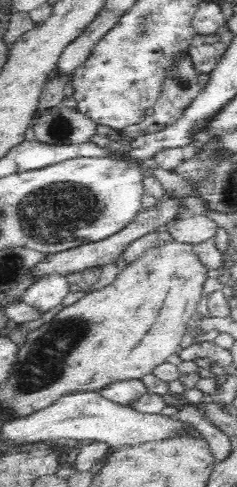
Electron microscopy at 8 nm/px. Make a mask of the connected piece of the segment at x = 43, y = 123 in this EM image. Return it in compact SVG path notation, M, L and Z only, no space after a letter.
M69 102L44 108L31 127L36 139L48 144L86 142L96 133L96 124Z

